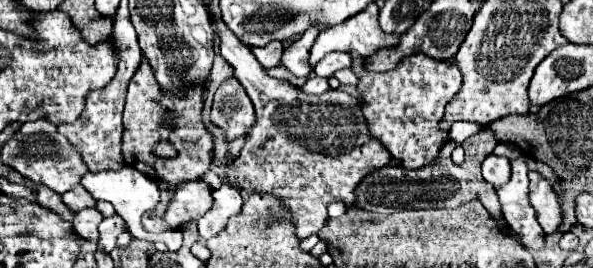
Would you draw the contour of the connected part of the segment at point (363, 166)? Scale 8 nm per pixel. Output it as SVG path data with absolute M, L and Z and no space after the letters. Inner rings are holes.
M223 21L215 23L215 35L219 39L221 57L233 67L233 77L245 87L249 99L255 105L257 121L247 131L247 141L239 155L233 159L233 169L227 173L227 183L247 193L267 193L281 199L281 207L291 211L291 221L295 225L295 233L299 239L305 239L313 233L319 233L329 219L327 207L333 201L343 201L345 207L351 207L355 199L357 183L371 171L381 169L391 163L391 153L379 145L377 137L367 133L367 123L363 121L363 113L359 113L359 99L343 93L343 91L325 91L323 95L303 93L299 87L279 81L267 75L267 71L255 61L255 55L223 25Z

